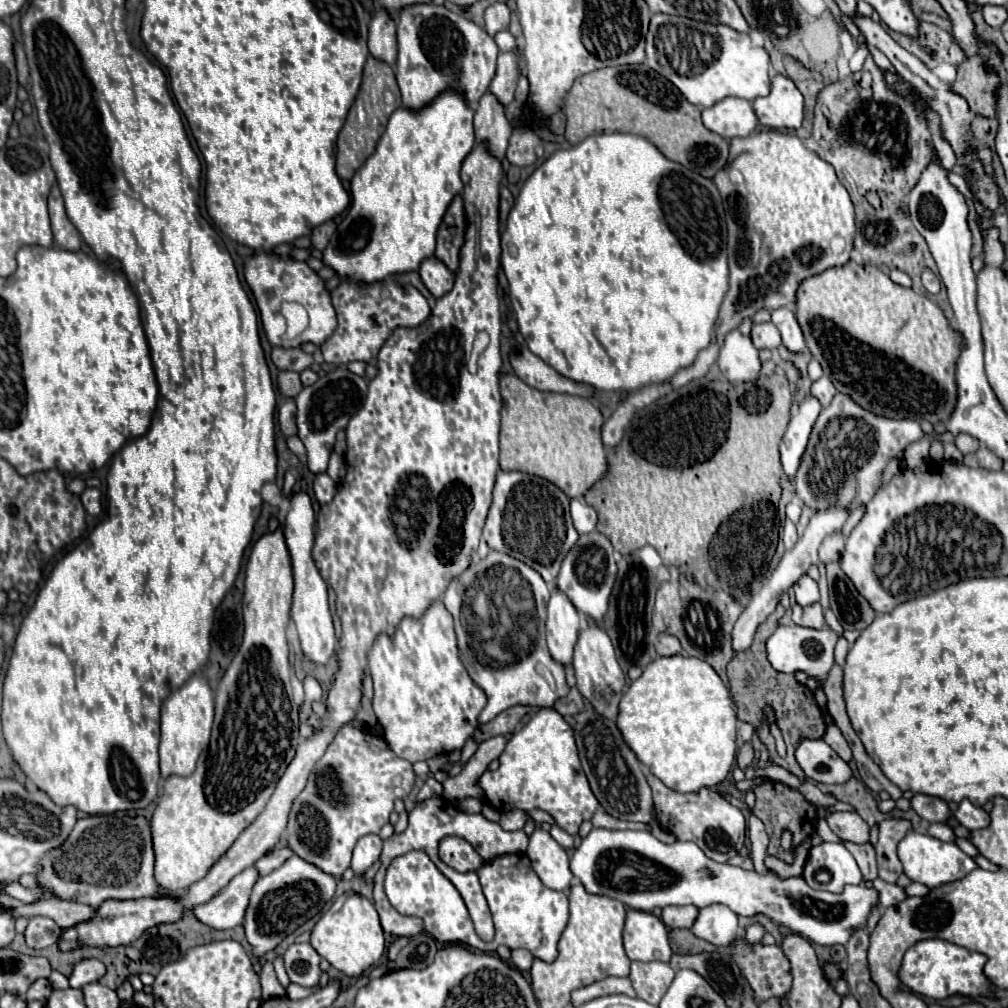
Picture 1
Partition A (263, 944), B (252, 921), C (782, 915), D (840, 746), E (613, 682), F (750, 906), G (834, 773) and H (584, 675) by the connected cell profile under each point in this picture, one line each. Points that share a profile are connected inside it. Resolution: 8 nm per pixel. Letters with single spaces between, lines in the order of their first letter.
A B
C F
D
E H
G

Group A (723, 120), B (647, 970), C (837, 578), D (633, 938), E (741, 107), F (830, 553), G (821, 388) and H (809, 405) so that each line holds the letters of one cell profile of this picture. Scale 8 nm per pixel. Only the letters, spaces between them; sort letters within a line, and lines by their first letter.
A E
B
C
D
F
G
H

